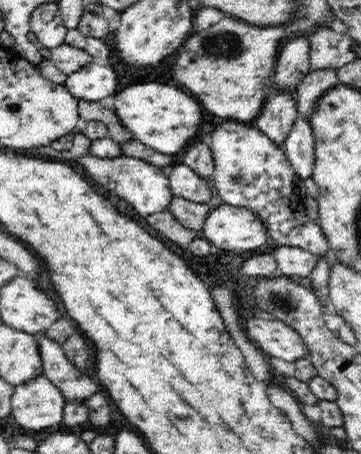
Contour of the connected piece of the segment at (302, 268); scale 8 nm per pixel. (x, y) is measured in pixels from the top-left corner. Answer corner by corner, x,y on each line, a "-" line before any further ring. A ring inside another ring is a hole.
297,246
271,247
278,272
289,276
311,276
318,263
318,256

